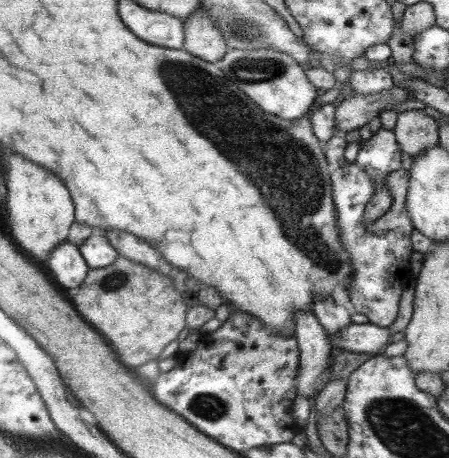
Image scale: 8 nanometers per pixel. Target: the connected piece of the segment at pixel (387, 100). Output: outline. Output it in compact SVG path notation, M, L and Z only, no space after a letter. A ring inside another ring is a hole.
M393 83L388 92L353 94L345 97L335 108L336 132L363 127L381 111L408 100L408 93Z

